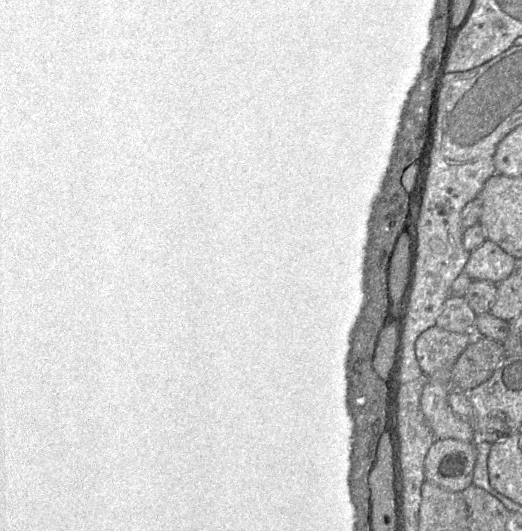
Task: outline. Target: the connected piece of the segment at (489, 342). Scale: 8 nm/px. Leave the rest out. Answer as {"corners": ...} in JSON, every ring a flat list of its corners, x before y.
{"corners":[[473,332,473,340,450,370,453,389,468,392,487,381,506,355,504,343]]}

